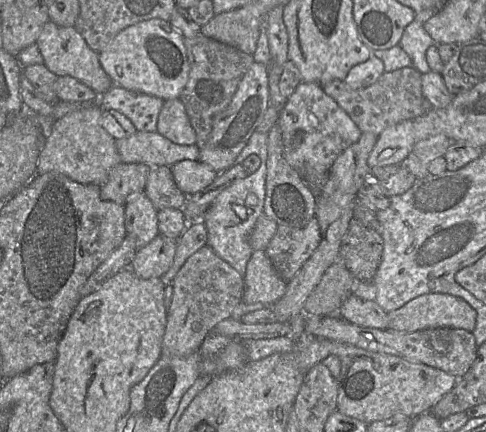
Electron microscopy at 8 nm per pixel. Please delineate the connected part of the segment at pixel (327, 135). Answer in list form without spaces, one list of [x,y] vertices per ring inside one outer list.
[[[302,81],[298,84],[295,91],[286,99],[277,125],[282,135],[284,157],[288,164],[299,172],[303,170],[305,165],[312,166],[318,172],[329,172],[337,157],[349,146],[356,143],[362,134],[339,104],[324,92],[321,85],[313,82]]]

